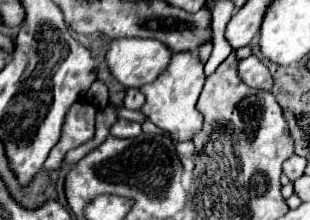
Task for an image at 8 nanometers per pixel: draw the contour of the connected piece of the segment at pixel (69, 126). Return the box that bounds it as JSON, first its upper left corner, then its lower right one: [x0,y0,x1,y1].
[44,102,95,170]

